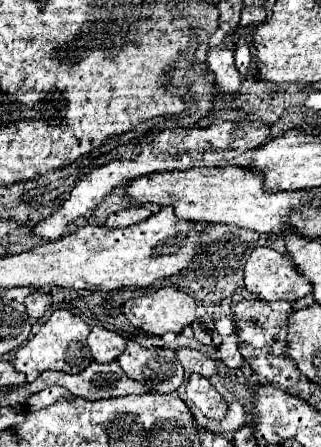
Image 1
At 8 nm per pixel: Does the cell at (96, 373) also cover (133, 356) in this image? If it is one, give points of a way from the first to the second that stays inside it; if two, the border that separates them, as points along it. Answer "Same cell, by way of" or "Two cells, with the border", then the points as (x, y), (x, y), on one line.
Two cells, with the border (117, 361), (121, 365), (123, 372), (125, 372), (125, 376), (144, 384), (144, 387), (149, 387), (151, 392)

